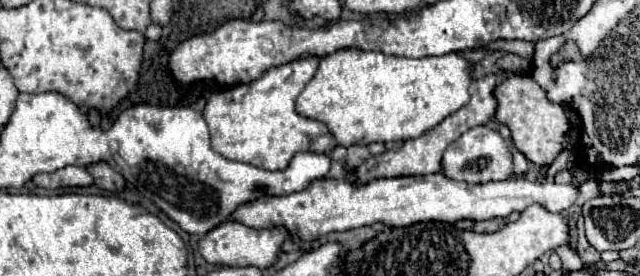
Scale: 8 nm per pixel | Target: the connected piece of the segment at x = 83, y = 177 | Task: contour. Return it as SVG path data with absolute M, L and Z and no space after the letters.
M66 166L50 174L36 174L32 180L36 186L50 188L50 190L66 188L66 186L92 186L94 184L92 174L80 166Z

